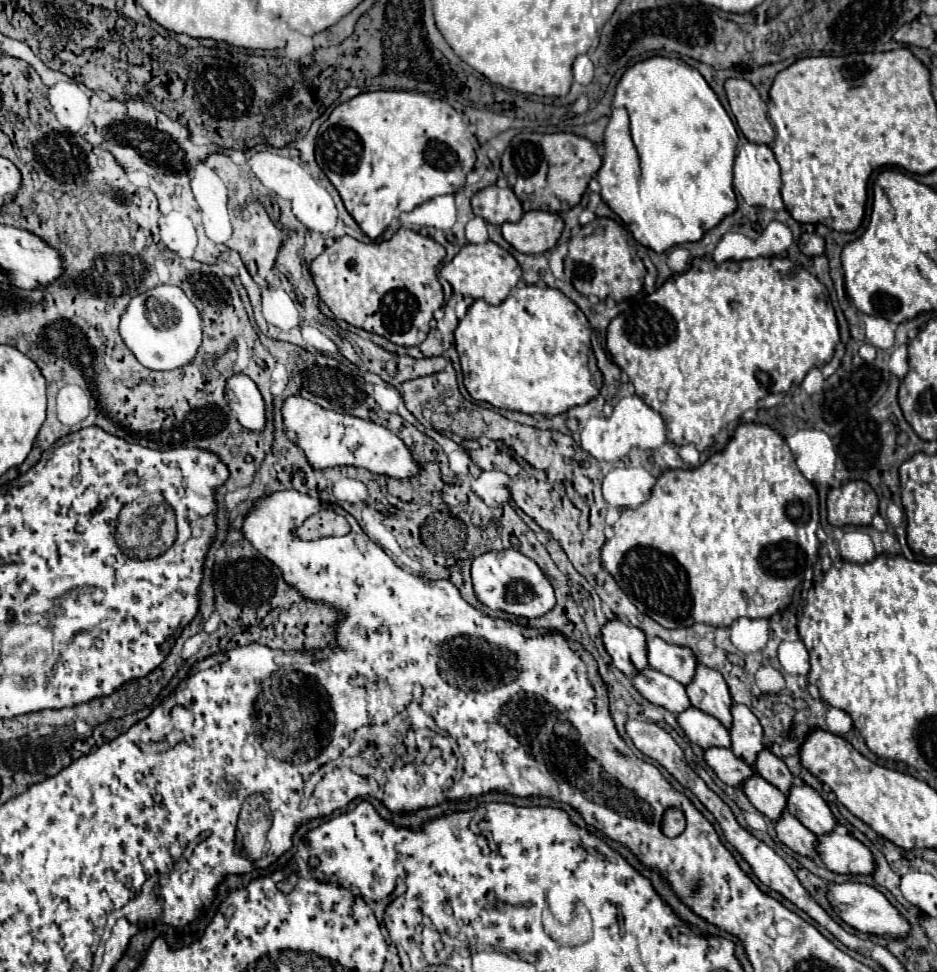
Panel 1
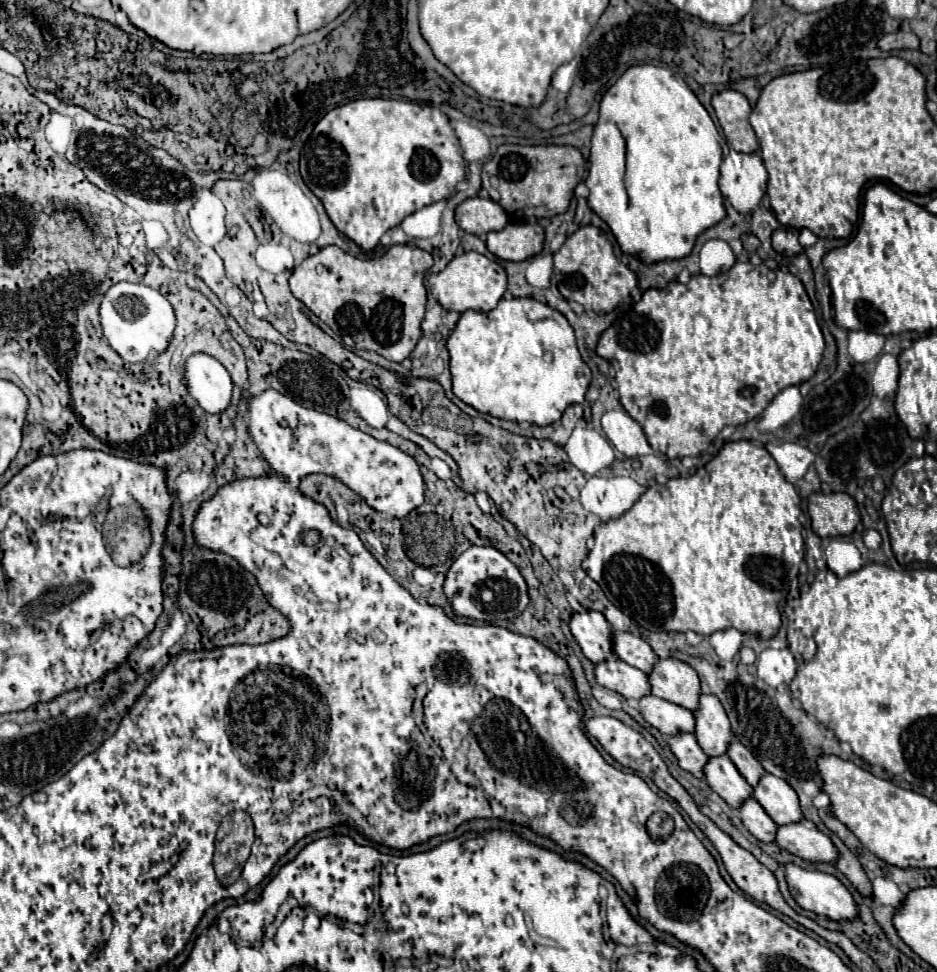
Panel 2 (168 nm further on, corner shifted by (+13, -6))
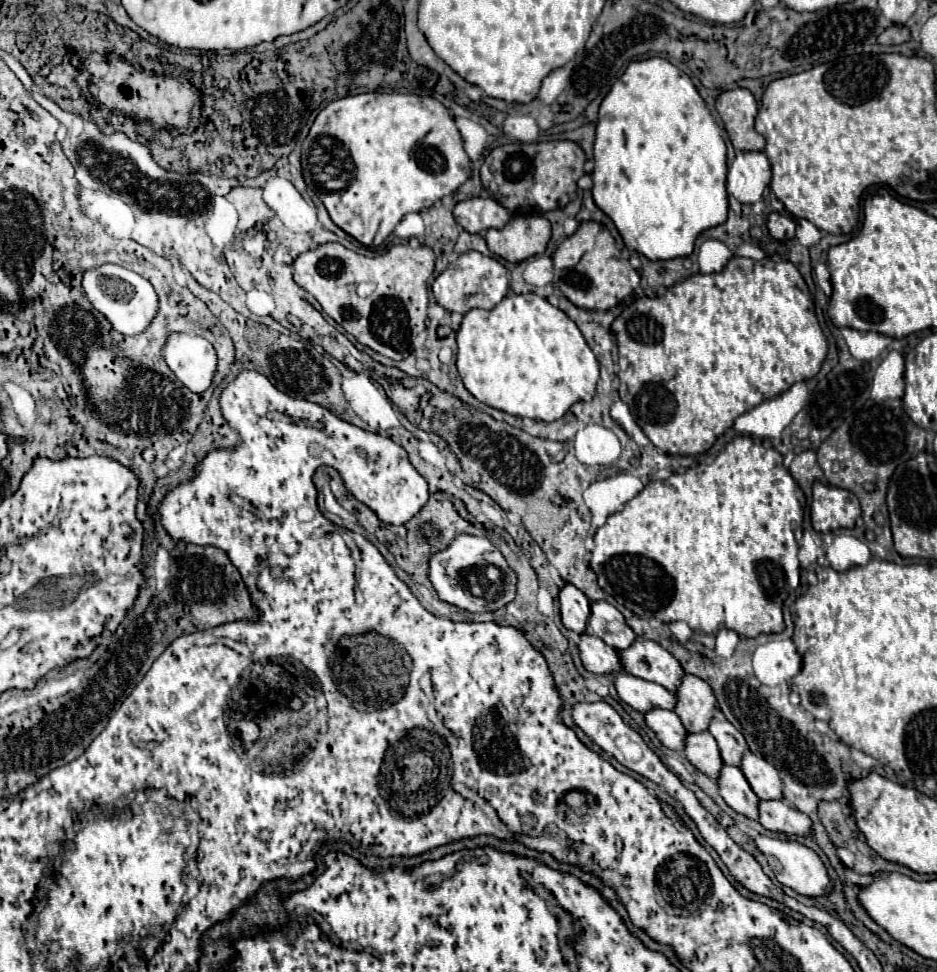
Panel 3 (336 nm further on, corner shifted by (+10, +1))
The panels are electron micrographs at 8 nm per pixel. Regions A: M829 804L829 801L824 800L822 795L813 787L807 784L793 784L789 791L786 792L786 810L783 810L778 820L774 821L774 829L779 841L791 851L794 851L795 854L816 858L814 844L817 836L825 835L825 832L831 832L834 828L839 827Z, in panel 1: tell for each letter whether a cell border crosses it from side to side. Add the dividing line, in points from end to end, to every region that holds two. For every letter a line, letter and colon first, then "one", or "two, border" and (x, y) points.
A: two, border (786, 810), (801, 823), (816, 836)

